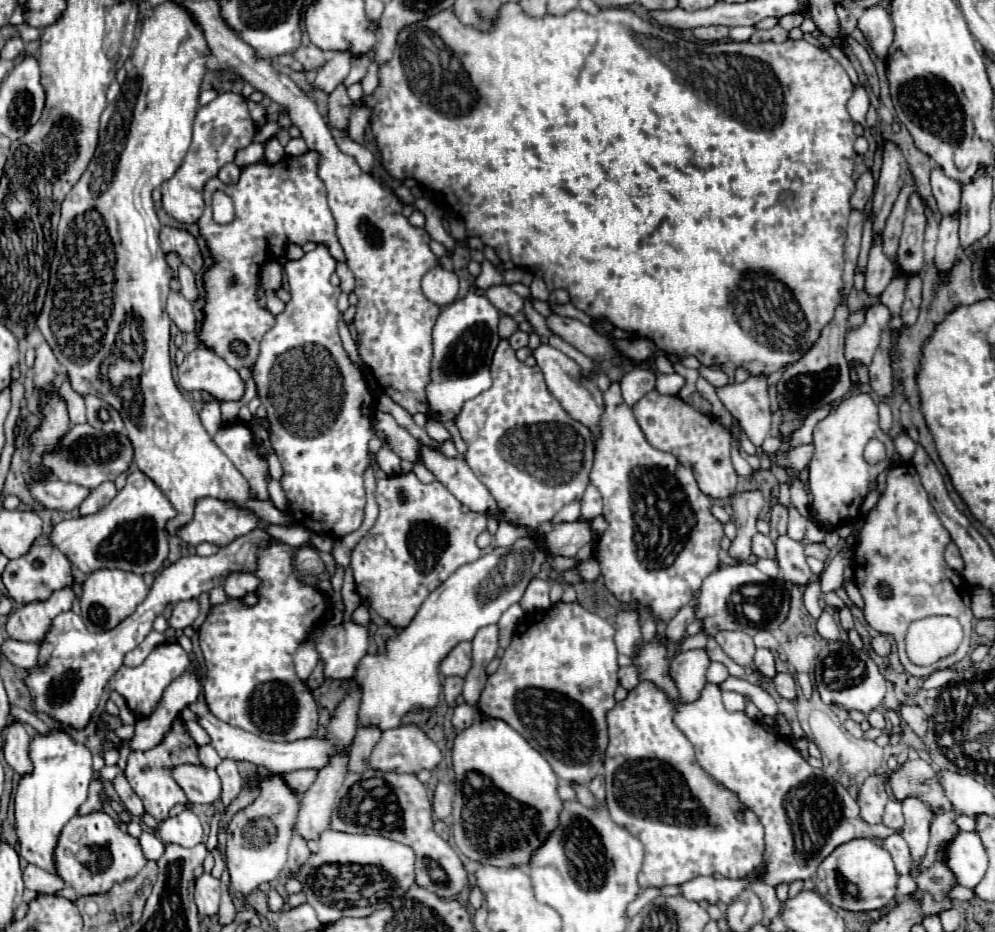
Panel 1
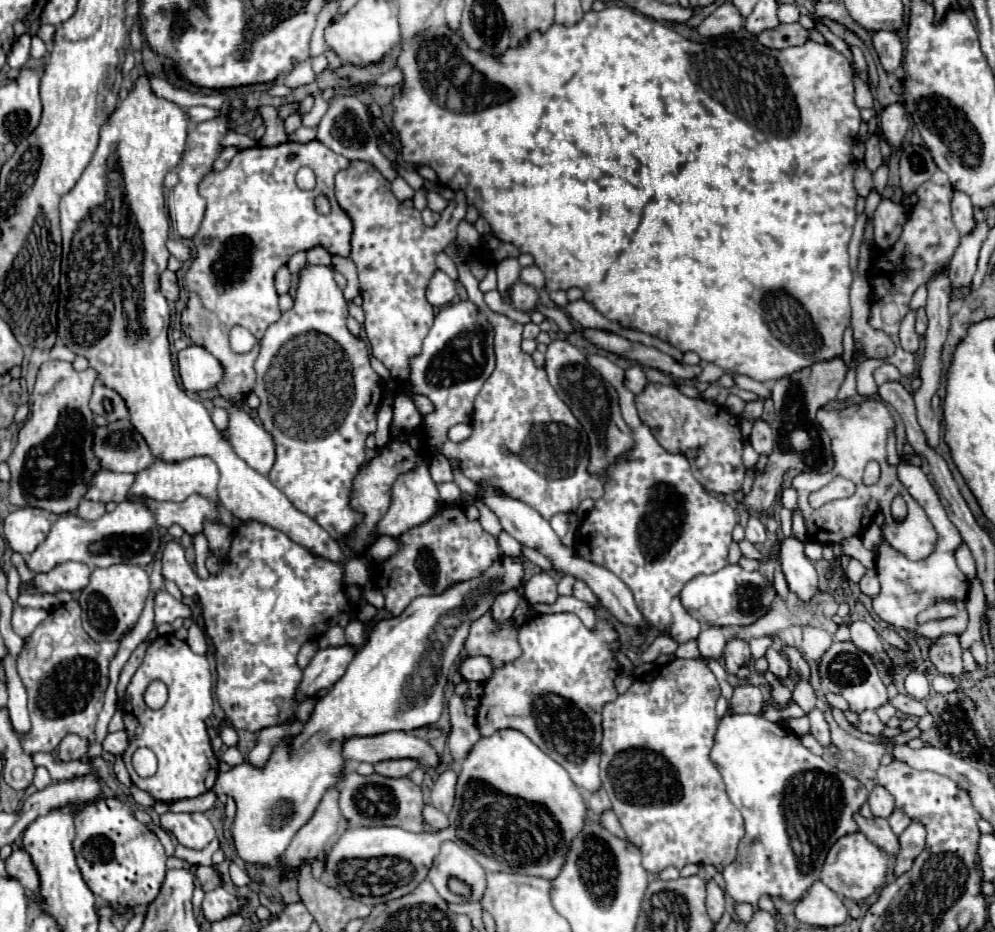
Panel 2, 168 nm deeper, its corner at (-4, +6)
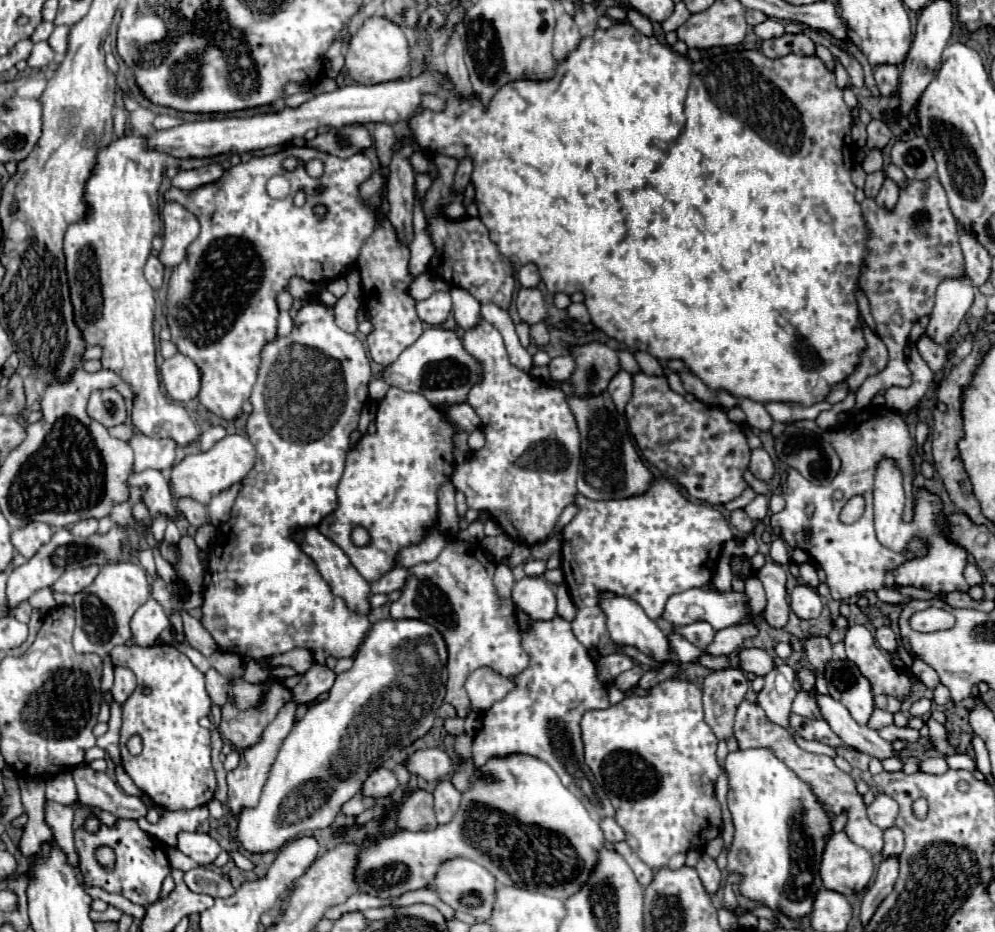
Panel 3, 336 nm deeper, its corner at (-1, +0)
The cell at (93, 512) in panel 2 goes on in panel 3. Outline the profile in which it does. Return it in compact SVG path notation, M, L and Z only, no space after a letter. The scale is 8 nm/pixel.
M83 519L83 521L79 521L79 523L75 523L73 527L71 527L71 533L73 535L77 535L77 537L89 537L89 535L93 535L93 533L97 533L97 519Z

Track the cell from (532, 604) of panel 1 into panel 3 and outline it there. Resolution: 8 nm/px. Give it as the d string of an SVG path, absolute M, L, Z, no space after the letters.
M523 577L513 587L513 601L531 615L533 621L549 621L555 617L555 593L543 577Z

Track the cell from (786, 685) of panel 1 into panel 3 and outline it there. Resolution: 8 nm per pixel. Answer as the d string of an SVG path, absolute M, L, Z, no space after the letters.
M745 649L739 653L739 659L741 659L741 669L743 671L751 671L755 675L767 675L775 663L773 663L773 657L763 651L763 649Z

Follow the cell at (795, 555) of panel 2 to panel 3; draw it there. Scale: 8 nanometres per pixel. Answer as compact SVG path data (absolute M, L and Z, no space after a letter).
M799 583L791 593L791 609L795 611L795 615L799 619L819 617L821 611L823 611L823 603L821 603L817 589L813 589L805 583Z

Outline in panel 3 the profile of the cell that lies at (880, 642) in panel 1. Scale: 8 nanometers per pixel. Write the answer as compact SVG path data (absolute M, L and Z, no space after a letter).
M881 627L881 629L877 629L875 639L877 639L877 643L879 643L887 653L891 653L891 655L897 653L897 635L893 633L891 627Z

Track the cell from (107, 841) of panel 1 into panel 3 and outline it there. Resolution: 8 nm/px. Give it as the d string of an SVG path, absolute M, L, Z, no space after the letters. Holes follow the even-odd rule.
M117 819L113 827L101 823L97 831L87 831L79 827L75 831L75 851L79 855L79 869L83 873L83 881L89 887L101 887L107 893L119 893L127 897L135 905L153 905L159 899L161 883L169 875L169 857L165 851L165 843L153 839L149 833L139 829L135 819ZM99 847L111 847L115 851L115 865L111 869L101 867L95 853Z

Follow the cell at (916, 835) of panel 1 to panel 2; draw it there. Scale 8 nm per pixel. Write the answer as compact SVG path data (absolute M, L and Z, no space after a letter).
M910 823L910 827L898 839L900 839L900 851L896 853L896 865L892 869L892 875L896 875L896 877L910 871L914 859L924 849L926 831L920 823Z

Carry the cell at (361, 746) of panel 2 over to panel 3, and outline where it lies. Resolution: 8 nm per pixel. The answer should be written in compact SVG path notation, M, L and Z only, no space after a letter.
M419 749L407 755L401 761L411 775L423 777L427 781L439 781L447 773L457 769L457 759L453 761L445 751L441 749Z

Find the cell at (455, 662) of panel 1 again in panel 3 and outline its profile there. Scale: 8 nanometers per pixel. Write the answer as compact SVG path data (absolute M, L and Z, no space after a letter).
M485 667L473 671L465 683L473 711L489 709L489 705L493 705L495 701L505 697L505 693L509 693L511 687L513 687L511 679L501 677Z

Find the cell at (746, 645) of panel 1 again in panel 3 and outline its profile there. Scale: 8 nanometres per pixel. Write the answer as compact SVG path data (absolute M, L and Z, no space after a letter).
M739 667L713 671L703 681L705 721L719 739L729 739L733 735L733 713L745 699L747 689L749 681Z

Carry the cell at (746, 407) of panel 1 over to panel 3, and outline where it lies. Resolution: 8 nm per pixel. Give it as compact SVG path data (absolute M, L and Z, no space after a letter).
M759 447L759 449L753 449L751 451L751 463L749 463L749 471L755 475L755 479L761 479L761 481L771 481L773 477L773 461L769 457L769 453Z

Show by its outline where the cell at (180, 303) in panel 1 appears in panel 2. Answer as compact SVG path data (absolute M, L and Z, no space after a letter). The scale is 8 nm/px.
M166 269L166 271L160 275L160 291L162 291L162 295L164 295L168 301L176 301L176 299L178 299L180 287L178 287L176 275L174 275L170 269Z

